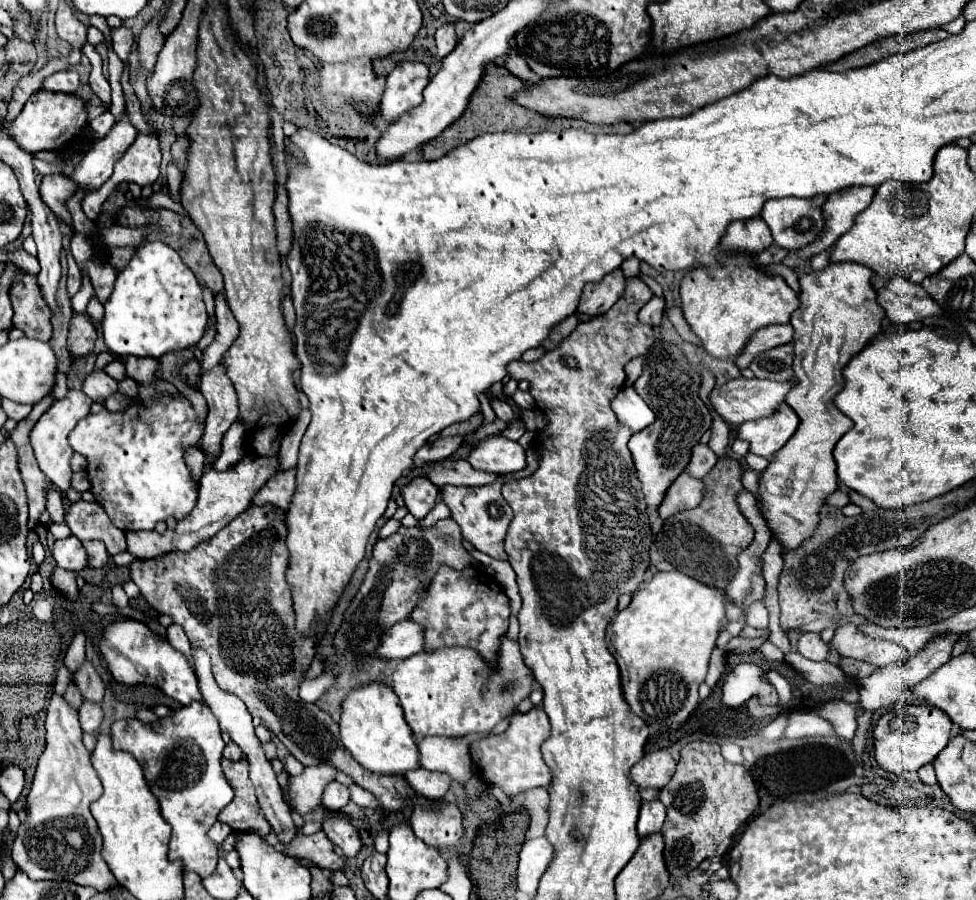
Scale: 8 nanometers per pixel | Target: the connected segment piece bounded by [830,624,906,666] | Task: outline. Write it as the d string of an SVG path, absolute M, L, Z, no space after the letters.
M844 624L836 628L836 634L830 642L842 656L856 658L874 666L890 666L906 656L906 650L892 640L870 638L860 632L856 624Z

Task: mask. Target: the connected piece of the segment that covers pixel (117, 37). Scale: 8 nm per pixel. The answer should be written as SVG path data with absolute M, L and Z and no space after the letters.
M119 27L111 29L112 45L114 52L122 62L127 62L132 46L134 45L134 35L131 29Z

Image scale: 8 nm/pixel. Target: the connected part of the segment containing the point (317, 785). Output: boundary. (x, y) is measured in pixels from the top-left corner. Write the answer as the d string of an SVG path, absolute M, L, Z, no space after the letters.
M322 764L322 766L308 766L300 776L290 778L288 794L292 798L294 810L304 816L314 806L318 806L326 784L334 780L336 772L338 772L336 768L328 768L326 764Z

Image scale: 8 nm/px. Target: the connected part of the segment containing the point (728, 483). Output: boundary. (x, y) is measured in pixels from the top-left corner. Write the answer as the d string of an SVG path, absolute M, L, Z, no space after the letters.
M722 458L716 466L702 478L704 498L694 510L682 510L664 520L660 534L656 536L656 548L676 570L694 576L696 580L724 590L728 580L736 574L736 556L750 546L754 540L754 528L742 516L736 496L742 492L744 468L732 458Z

